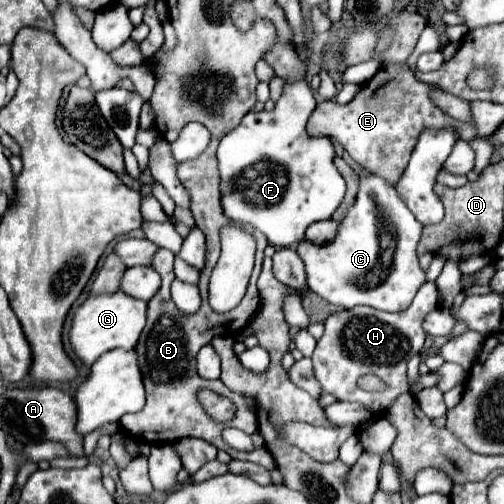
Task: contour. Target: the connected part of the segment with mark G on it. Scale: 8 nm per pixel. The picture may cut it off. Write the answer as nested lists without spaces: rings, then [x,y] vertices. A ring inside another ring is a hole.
[[[117,290],[115,294],[107,294],[107,296],[87,298],[75,310],[75,316],[71,322],[69,342],[71,342],[73,352],[85,366],[91,366],[103,352],[109,352],[115,348],[133,350],[139,340],[139,332],[145,326],[145,310],[147,310],[147,302],[135,300],[123,294],[121,290]]]

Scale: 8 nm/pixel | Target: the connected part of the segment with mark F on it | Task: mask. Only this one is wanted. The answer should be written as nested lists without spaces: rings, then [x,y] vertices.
[[[301,78],[295,82],[285,82],[283,94],[271,112],[251,110],[235,130],[223,136],[217,148],[221,192],[223,192],[221,204],[227,212],[227,218],[239,224],[241,222],[253,224],[269,238],[269,244],[277,248],[299,244],[305,236],[305,230],[311,224],[321,220],[331,220],[331,214],[337,210],[345,194],[345,182],[337,166],[333,164],[335,158],[333,142],[327,136],[313,138],[307,134],[307,120],[313,114],[313,110],[315,110],[315,98],[307,80]]]

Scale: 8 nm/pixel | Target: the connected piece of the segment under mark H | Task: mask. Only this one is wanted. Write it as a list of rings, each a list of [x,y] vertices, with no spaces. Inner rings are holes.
[[[425,282],[411,306],[403,312],[381,312],[367,306],[355,306],[353,310],[343,310],[339,314],[331,314],[325,320],[325,334],[317,340],[317,348],[311,356],[313,372],[325,392],[331,392],[335,398],[343,398],[349,402],[361,402],[375,418],[385,414],[389,406],[403,394],[409,392],[407,384],[407,362],[421,352],[425,344],[425,332],[421,328],[423,316],[437,308],[437,286],[435,282]],[[373,372],[385,380],[387,388],[383,392],[365,392],[357,388],[357,378]]]

